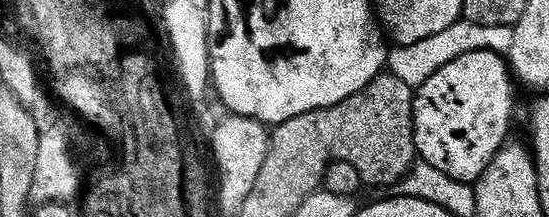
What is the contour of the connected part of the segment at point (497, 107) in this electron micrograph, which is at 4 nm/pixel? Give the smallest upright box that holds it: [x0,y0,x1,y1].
[415,51,515,184]

